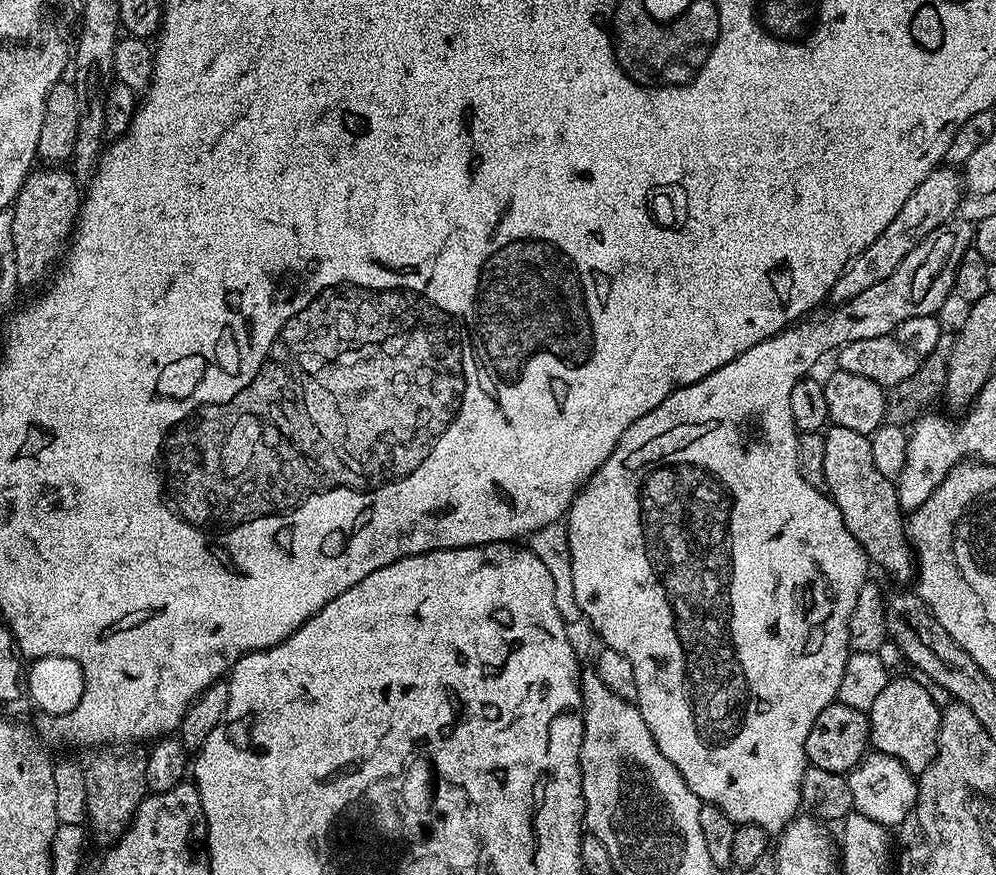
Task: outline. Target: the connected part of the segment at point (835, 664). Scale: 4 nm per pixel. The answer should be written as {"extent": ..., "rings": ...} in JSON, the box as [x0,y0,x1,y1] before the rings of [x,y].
{"extent":[566,218,973,834],"rings":[[[953,218],[947,224],[938,226],[926,239],[918,242],[918,246],[914,246],[914,250],[910,250],[910,254],[906,254],[906,258],[902,258],[898,270],[894,270],[894,274],[890,274],[890,278],[882,278],[882,282],[870,286],[870,290],[862,290],[862,294],[843,301],[839,306],[836,306],[833,312],[828,312],[825,316],[813,315],[811,318],[801,319],[795,326],[783,328],[777,336],[771,336],[762,342],[758,342],[758,346],[750,346],[750,350],[746,350],[746,354],[738,354],[738,358],[726,362],[726,366],[718,366],[718,370],[714,370],[714,374],[706,374],[706,378],[702,378],[693,384],[688,384],[684,388],[675,388],[662,403],[654,406],[654,410],[650,410],[650,414],[638,418],[638,422],[634,422],[634,426],[630,426],[630,430],[626,430],[626,434],[622,434],[622,438],[614,446],[610,458],[606,458],[606,462],[602,462],[599,470],[576,493],[576,497],[572,499],[572,505],[570,505],[566,513],[566,527],[568,529],[568,537],[570,538],[570,571],[574,574],[576,597],[578,598],[578,606],[582,606],[584,611],[584,620],[587,623],[592,623],[593,630],[604,639],[602,641],[603,647],[618,650],[618,654],[626,654],[626,659],[630,661],[630,666],[634,666],[634,678],[638,682],[638,698],[634,703],[640,709],[646,726],[650,726],[650,734],[654,738],[654,742],[658,742],[658,750],[662,750],[662,754],[666,754],[666,758],[670,758],[670,762],[676,767],[678,774],[682,774],[686,786],[690,786],[692,793],[701,802],[713,804],[721,808],[735,825],[753,824],[754,826],[762,826],[770,834],[779,834],[790,823],[792,818],[801,811],[800,783],[802,782],[804,769],[809,767],[808,756],[804,752],[806,734],[810,734],[810,726],[814,726],[814,718],[818,718],[818,714],[822,714],[822,710],[826,710],[826,706],[833,704],[834,694],[838,692],[842,683],[843,670],[846,668],[850,655],[848,642],[850,618],[856,609],[858,594],[862,590],[864,583],[869,579],[869,558],[862,550],[860,543],[854,538],[854,534],[850,534],[850,530],[846,530],[842,514],[836,509],[836,503],[833,502],[831,495],[825,494],[819,488],[810,486],[810,482],[806,482],[806,478],[802,478],[800,467],[798,466],[798,442],[800,437],[794,426],[794,418],[790,418],[790,390],[794,390],[796,383],[809,375],[808,367],[811,366],[812,360],[822,359],[831,348],[839,350],[850,342],[862,342],[862,338],[866,338],[869,334],[895,333],[896,328],[906,322],[907,319],[919,316],[923,312],[932,314],[937,311],[935,309],[936,296],[942,295],[943,292],[951,293],[953,291],[952,283],[954,282],[954,274],[958,270],[958,262],[962,260],[962,254],[966,254],[966,250],[973,247],[973,221],[971,219],[969,221],[960,219]]]}

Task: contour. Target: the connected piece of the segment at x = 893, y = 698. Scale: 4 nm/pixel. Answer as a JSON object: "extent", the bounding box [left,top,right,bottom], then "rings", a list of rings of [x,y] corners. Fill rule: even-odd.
{"extent":[867,676,942,774],"rings":[[[908,676],[889,679],[872,708],[867,711],[871,747],[882,754],[890,754],[890,758],[898,758],[898,762],[902,762],[902,766],[913,774],[925,772],[936,763],[936,743],[940,737],[942,708],[928,693],[929,685],[924,684]]]}

